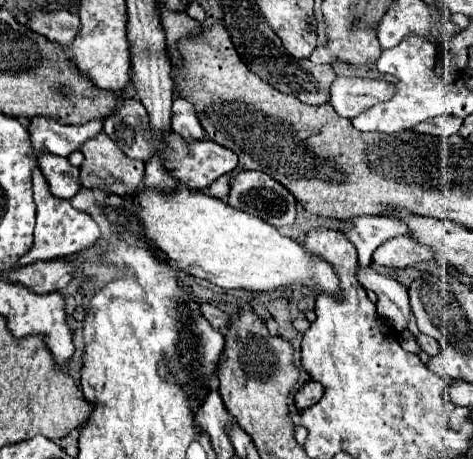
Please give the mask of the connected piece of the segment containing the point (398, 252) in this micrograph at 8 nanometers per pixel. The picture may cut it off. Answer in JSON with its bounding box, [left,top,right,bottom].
[372,237,436,267]

